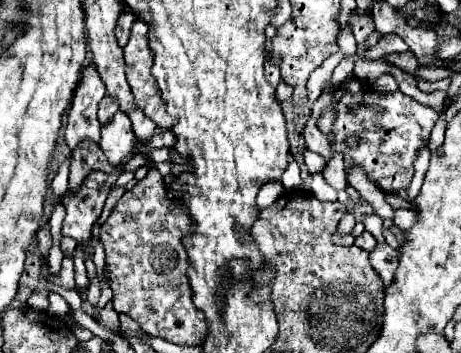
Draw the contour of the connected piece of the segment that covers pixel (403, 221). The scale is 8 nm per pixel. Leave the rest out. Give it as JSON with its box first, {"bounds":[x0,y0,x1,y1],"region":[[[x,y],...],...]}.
{"bounds":[393,210,419,230],"region":[[[395,210],[393,224],[401,230],[407,230],[419,222],[419,214],[415,210]]]}

